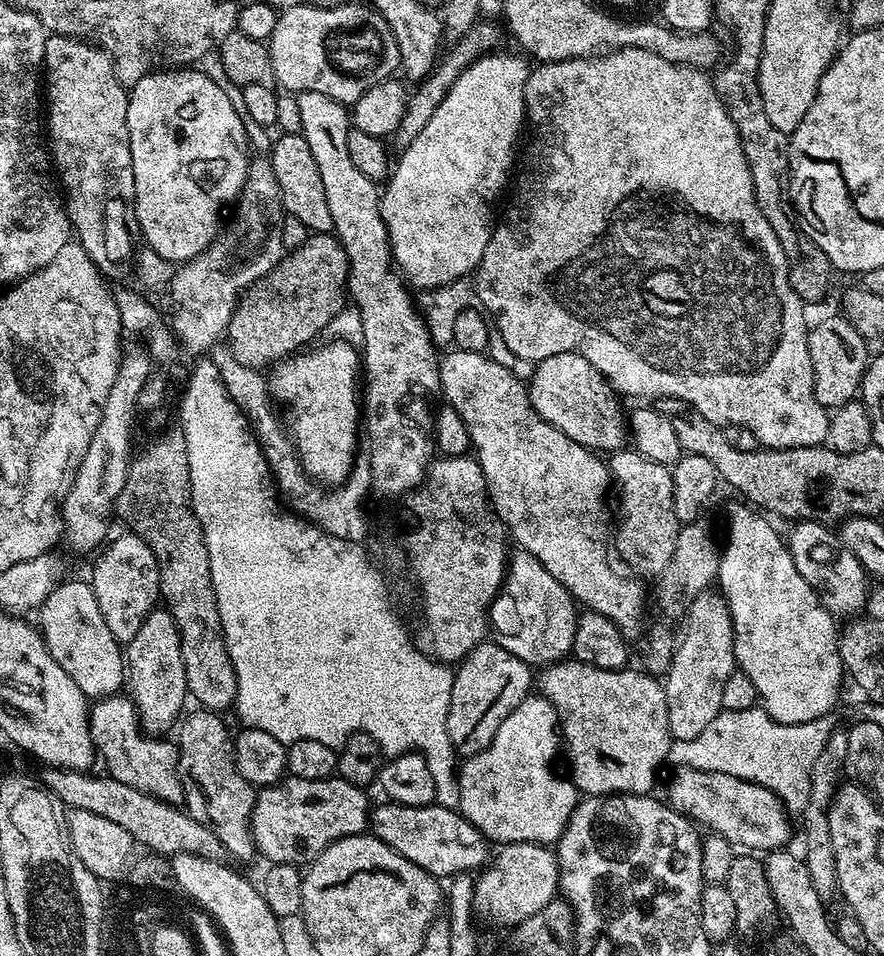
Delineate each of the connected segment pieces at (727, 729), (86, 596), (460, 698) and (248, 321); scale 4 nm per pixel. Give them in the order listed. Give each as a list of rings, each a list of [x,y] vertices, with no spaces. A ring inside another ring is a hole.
[[[760,706],[737,712],[722,710],[714,718],[714,722],[710,722],[710,726],[706,726],[706,730],[698,734],[698,738],[673,740],[668,751],[667,763],[672,766],[730,774],[734,778],[749,780],[773,792],[784,803],[789,813],[800,814],[803,813],[810,800],[811,767],[830,741],[831,732],[838,727],[837,721],[832,721],[832,719],[831,715],[826,715],[814,718],[805,724],[783,724],[770,718],[770,714]]]
[[[61,579],[40,604],[40,635],[44,637],[54,662],[74,678],[74,686],[78,686],[84,696],[117,695],[123,689],[120,687],[126,684],[126,656],[121,641],[110,634],[110,626],[106,626],[106,618],[102,618],[102,610],[98,610],[98,598],[94,598],[91,583],[87,579],[68,579]]]
[[[485,642],[478,645],[454,672],[454,686],[450,690],[450,710],[446,718],[452,749],[457,757],[467,758],[482,754],[506,718],[533,691],[533,669],[522,658],[510,654],[502,645]]]
[[[313,233],[302,246],[291,249],[278,266],[240,297],[226,342],[242,366],[257,370],[303,349],[316,334],[331,325],[348,302],[348,259],[333,233]]]

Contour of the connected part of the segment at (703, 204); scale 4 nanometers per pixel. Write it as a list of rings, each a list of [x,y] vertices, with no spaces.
[[[618,48],[611,52],[605,52],[598,56],[583,56],[573,60],[559,60],[558,62],[544,62],[533,67],[528,73],[526,82],[526,98],[524,99],[524,110],[526,113],[526,124],[532,127],[532,141],[528,144],[528,153],[524,156],[524,165],[519,168],[514,176],[514,183],[510,188],[512,201],[504,212],[504,217],[499,217],[498,223],[493,227],[490,242],[486,242],[486,254],[482,254],[480,264],[474,273],[474,296],[479,307],[490,317],[491,323],[502,334],[502,342],[518,358],[526,358],[533,362],[539,362],[546,358],[554,358],[554,354],[566,354],[577,352],[590,362],[608,380],[609,384],[616,389],[621,397],[627,396],[652,396],[651,398],[663,398],[669,396],[675,400],[686,402],[702,418],[714,422],[720,428],[728,425],[746,426],[746,430],[754,433],[754,438],[765,448],[819,448],[828,439],[828,417],[829,409],[823,408],[818,402],[814,392],[814,370],[810,366],[810,350],[808,349],[808,333],[810,331],[810,320],[804,317],[806,305],[800,295],[790,286],[788,277],[788,263],[786,254],[782,250],[782,242],[778,242],[778,234],[774,234],[770,222],[762,214],[762,210],[756,205],[754,198],[754,182],[750,178],[750,166],[746,162],[746,154],[742,150],[740,131],[738,126],[730,118],[726,106],[720,101],[716,93],[716,85],[713,77],[707,71],[699,68],[690,68],[687,64],[675,64],[666,62],[666,58],[658,58],[658,54],[650,54],[650,50],[638,50],[637,48]]]

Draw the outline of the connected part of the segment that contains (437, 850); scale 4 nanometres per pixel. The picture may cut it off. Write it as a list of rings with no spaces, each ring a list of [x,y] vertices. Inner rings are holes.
[[[383,802],[371,809],[370,832],[390,850],[410,858],[414,866],[426,870],[434,877],[456,875],[459,872],[475,873],[492,860],[494,848],[483,834],[455,808],[444,808],[434,803],[419,808]]]

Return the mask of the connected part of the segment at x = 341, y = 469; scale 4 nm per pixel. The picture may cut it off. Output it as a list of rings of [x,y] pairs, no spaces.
[[[343,338],[331,342],[333,344],[324,344],[317,352],[304,350],[277,363],[271,369],[270,395],[277,405],[284,404],[288,411],[286,428],[292,443],[296,445],[296,455],[300,457],[304,471],[321,485],[339,486],[352,472],[357,459],[356,435],[362,432],[362,356],[355,343]]]

